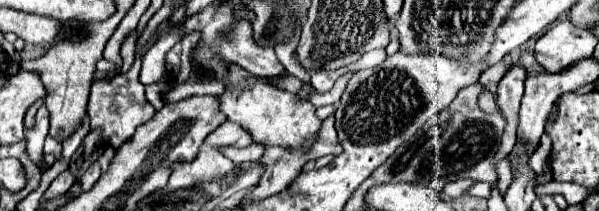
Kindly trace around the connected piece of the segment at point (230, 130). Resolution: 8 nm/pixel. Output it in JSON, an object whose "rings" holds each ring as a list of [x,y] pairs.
{"rings":[[[225,122],[223,126],[219,126],[215,132],[211,132],[205,142],[213,148],[213,150],[223,150],[225,146],[237,146],[237,148],[245,148],[249,146],[249,134],[245,134],[245,130],[241,130],[241,126],[233,124],[233,122]]]}

